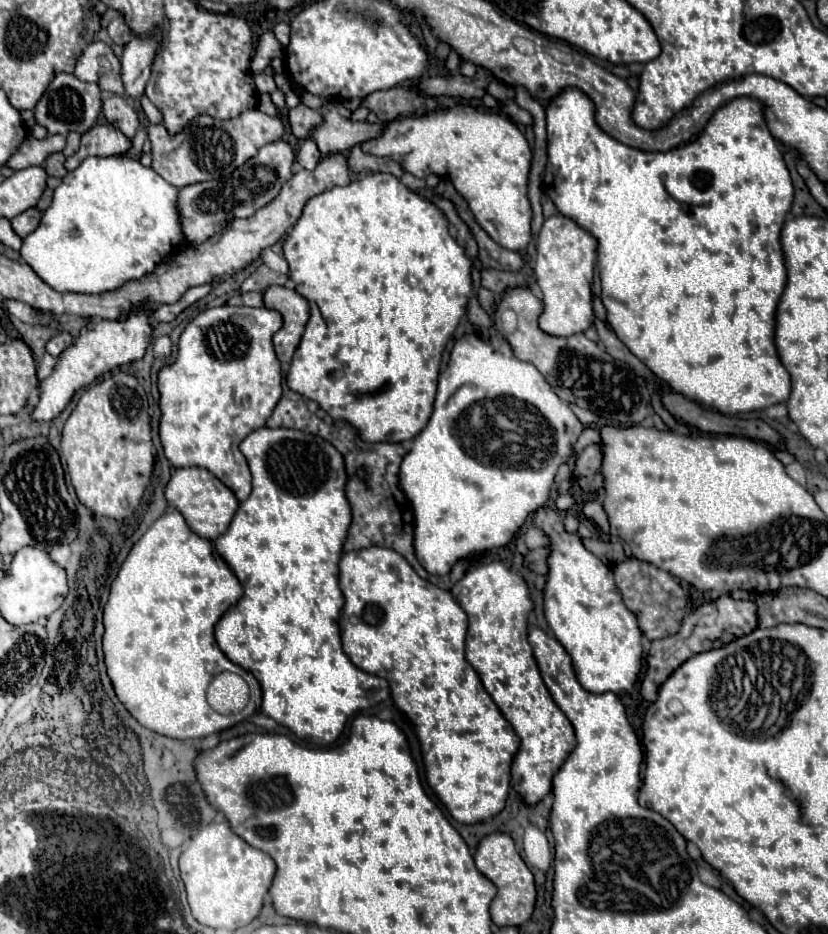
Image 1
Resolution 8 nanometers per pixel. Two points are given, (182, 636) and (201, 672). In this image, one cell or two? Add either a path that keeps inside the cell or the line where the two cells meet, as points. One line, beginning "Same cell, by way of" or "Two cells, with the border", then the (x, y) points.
Same cell, by way of (187, 654)

